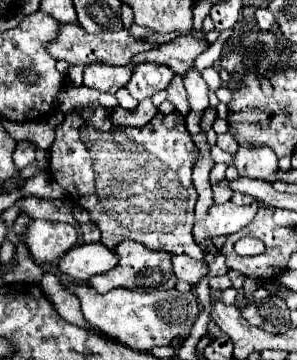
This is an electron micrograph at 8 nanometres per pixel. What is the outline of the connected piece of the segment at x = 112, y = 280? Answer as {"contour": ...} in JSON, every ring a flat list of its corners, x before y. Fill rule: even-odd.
{"contour":[[122,240,122,244,118,244,116,248,120,262,116,268,112,268,106,274,98,274,92,276,90,286,94,286,96,292,106,294,112,288,130,288,130,290,144,290,144,292,152,292,152,290,172,290,176,288,176,274,172,272,172,260,168,252,162,250,150,250,144,248,142,244,134,242,134,240]]}

